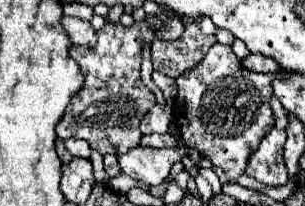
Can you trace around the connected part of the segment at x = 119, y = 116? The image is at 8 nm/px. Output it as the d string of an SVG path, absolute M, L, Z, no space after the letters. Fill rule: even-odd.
M134 22L132 28L124 28L122 24L106 24L102 30L98 30L98 42L92 48L84 48L84 46L72 46L72 58L78 60L78 66L84 74L84 86L78 94L74 94L74 98L70 100L62 122L56 126L56 134L58 138L84 138L90 148L98 150L100 154L124 154L126 150L134 148L140 144L142 132L138 128L140 118L156 104L154 94L144 86L142 78L140 78L140 50L144 42L152 42L154 32L144 24L144 22Z

